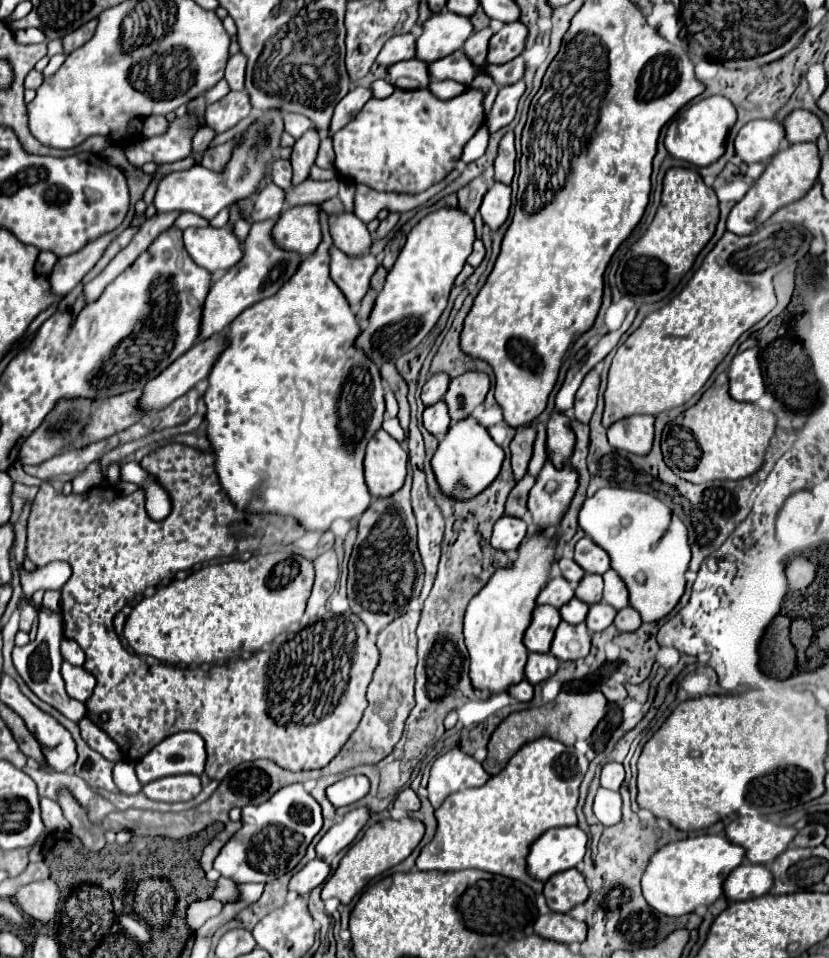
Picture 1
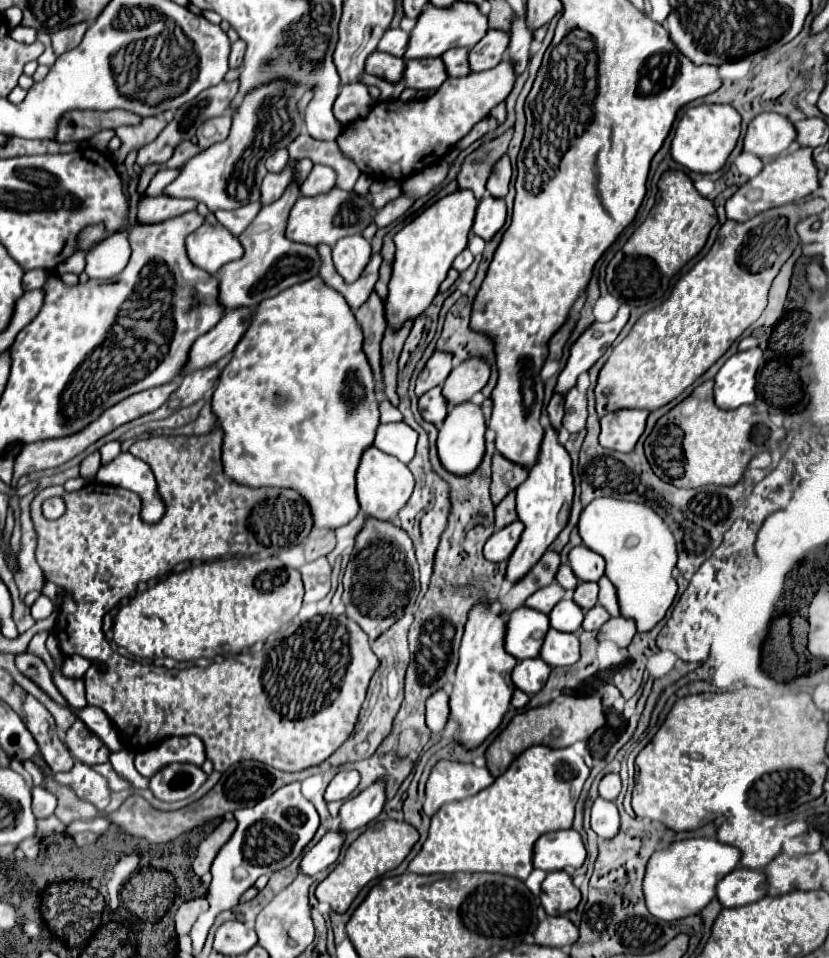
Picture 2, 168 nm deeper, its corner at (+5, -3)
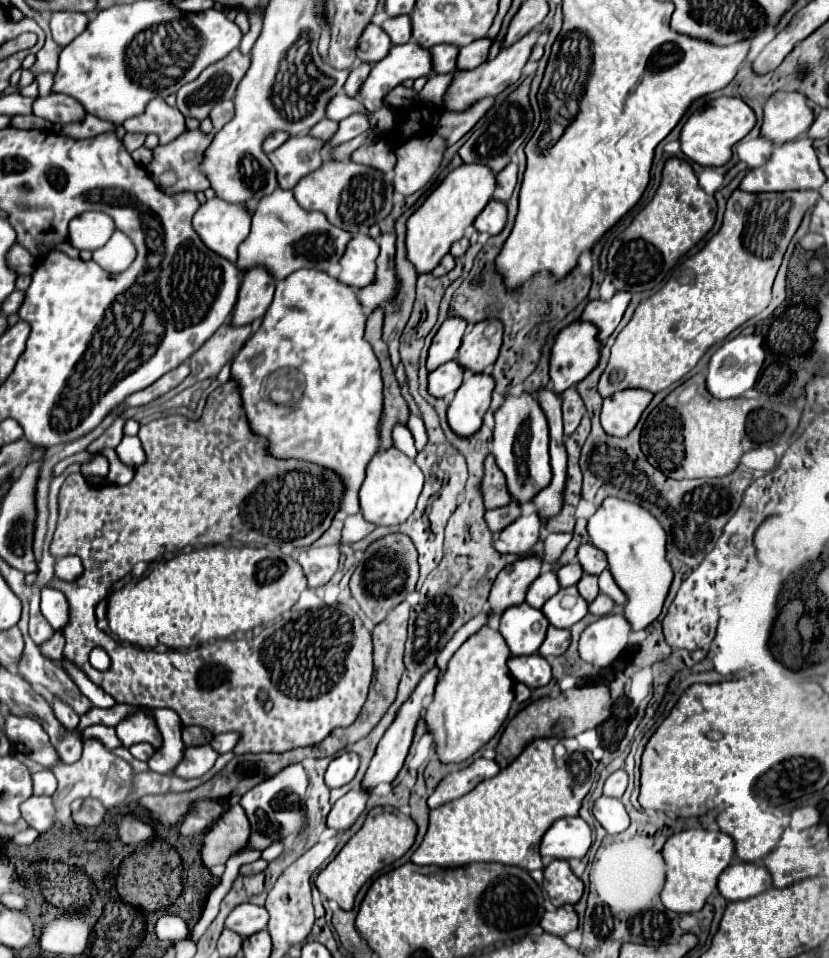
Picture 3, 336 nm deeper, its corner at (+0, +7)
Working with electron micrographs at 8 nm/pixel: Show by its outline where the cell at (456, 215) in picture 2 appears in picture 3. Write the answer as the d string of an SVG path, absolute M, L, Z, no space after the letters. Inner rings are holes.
M463 163L461 167L453 169L423 201L423 205L407 221L407 257L413 261L419 273L431 273L439 265L443 255L449 253L451 243L463 237L465 227L469 227L489 203L495 187L495 173L489 165Z

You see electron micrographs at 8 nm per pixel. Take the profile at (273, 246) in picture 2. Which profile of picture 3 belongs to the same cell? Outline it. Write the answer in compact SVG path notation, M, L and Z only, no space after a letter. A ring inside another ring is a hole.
M277 189L275 193L259 201L251 223L251 233L239 247L237 265L245 271L255 265L263 265L277 279L283 279L303 267L327 271L329 265L337 263L343 257L349 241L349 231L331 225L319 211L301 209L291 191Z

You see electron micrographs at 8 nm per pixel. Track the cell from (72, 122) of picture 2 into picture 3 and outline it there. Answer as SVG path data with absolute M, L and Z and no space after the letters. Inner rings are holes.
M53 93L49 97L37 97L33 101L33 115L47 119L51 123L71 123L71 121L81 121L85 109L73 97Z

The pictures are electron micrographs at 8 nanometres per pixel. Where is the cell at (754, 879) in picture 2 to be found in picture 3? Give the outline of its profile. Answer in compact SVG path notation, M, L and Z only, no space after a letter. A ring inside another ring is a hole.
M731 863L719 877L719 893L727 901L755 897L771 887L771 875L761 863Z

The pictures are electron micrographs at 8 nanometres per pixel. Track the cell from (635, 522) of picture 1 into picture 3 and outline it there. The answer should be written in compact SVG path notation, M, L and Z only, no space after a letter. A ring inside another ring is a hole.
M617 497L603 501L597 513L589 519L587 529L591 543L607 555L609 571L615 577L615 583L627 595L625 619L633 631L645 629L659 617L673 581L671 565L665 559L665 529L659 521L655 521L655 517L651 517L651 513L645 513L645 509L639 509L639 505L631 505L629 501L619 501Z

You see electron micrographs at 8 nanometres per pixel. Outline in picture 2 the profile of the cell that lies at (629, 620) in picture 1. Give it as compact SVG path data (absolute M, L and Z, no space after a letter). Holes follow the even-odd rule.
M612 617L606 621L606 625L602 625L598 639L610 639L614 641L618 647L628 647L632 637L636 635L636 623L634 619L626 619L626 617Z

